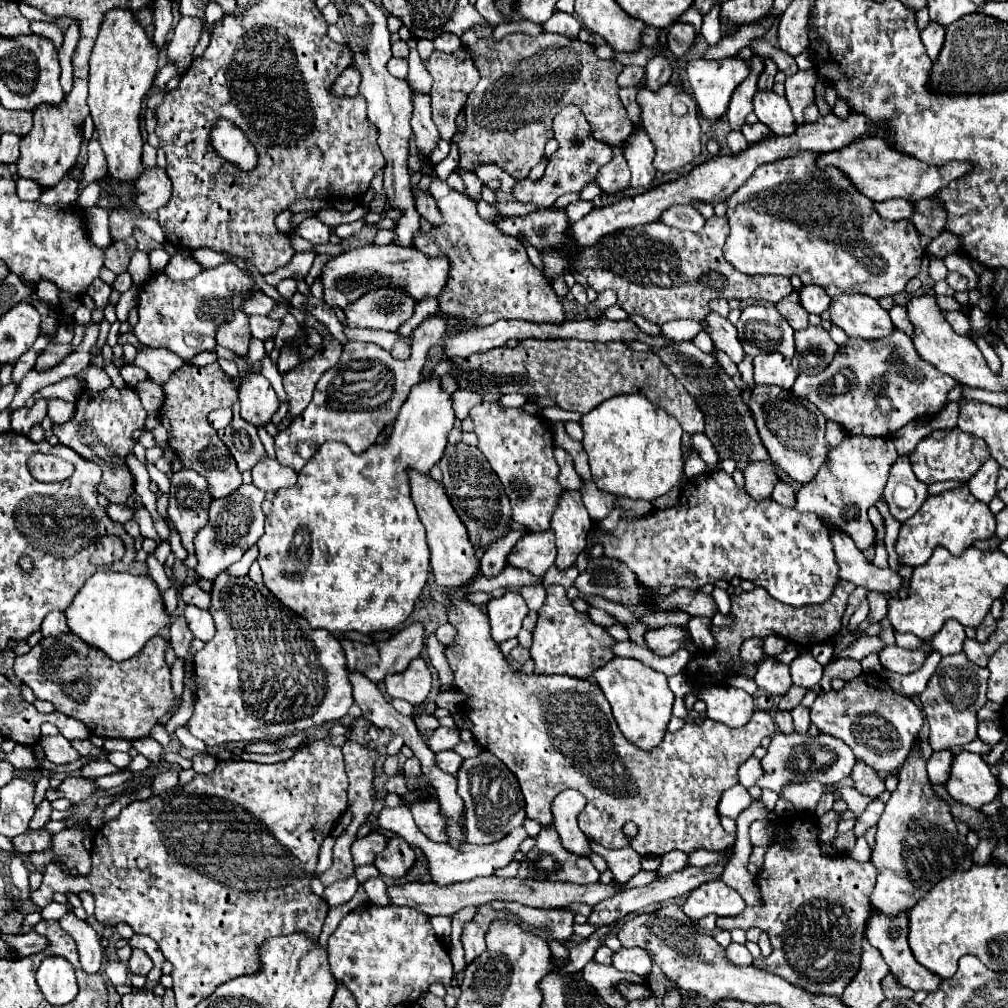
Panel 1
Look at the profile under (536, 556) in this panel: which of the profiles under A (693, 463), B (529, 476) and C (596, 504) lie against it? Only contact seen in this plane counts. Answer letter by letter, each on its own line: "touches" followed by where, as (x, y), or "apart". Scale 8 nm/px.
A: apart
B: touches (539, 532)
C: apart

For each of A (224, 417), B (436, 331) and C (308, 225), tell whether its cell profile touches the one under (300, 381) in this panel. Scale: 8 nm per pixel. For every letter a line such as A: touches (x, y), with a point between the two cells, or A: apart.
A: apart
B: touches (319, 379)
C: apart

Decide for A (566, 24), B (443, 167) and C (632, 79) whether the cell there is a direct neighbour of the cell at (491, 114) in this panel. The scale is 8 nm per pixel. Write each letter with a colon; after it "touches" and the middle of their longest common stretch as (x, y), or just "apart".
A: touches (560, 34)
B: touches (457, 151)
C: touches (617, 76)

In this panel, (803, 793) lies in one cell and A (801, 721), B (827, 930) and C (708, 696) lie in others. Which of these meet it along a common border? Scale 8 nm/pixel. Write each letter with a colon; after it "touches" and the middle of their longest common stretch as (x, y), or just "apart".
A: apart
B: touches (806, 813)
C: apart

